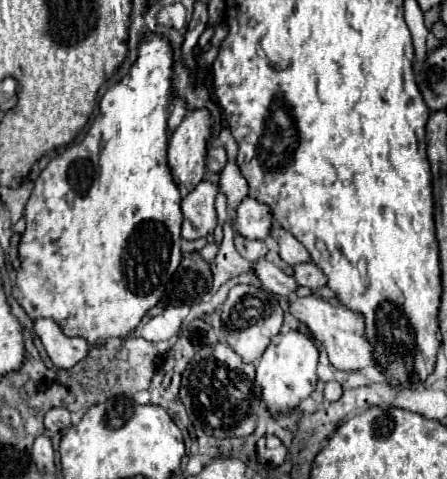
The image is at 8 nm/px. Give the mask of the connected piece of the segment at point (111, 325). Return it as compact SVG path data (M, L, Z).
M144 33L140 45L138 45L138 59L132 63L130 71L116 83L112 85L104 97L100 99L100 129L102 129L102 139L100 145L70 145L64 153L56 155L48 167L40 173L40 177L34 183L32 195L26 203L24 209L24 219L26 219L26 231L20 235L18 243L18 257L20 257L20 269L16 277L16 285L20 287L20 297L18 303L22 309L32 317L48 317L52 319L64 335L68 337L82 337L90 345L102 339L110 337L120 337L124 339L130 331L134 331L140 323L140 319L146 315L150 307L154 307L160 297L164 295L166 283L174 275L176 267L180 265L182 251L180 251L180 225L182 225L182 211L180 211L180 191L178 185L170 173L168 159L166 159L166 147L168 147L168 107L172 101L172 73L174 73L174 53L172 45L164 35L158 33Z

